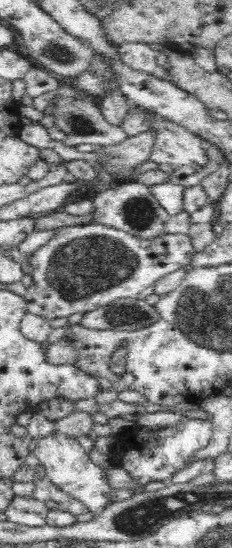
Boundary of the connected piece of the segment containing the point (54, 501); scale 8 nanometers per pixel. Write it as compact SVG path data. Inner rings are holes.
M38 464L35 470L33 497L36 500L43 502L49 510L71 512L74 516L89 512L89 508L84 503L72 497L70 493L60 490L50 481L42 464Z

